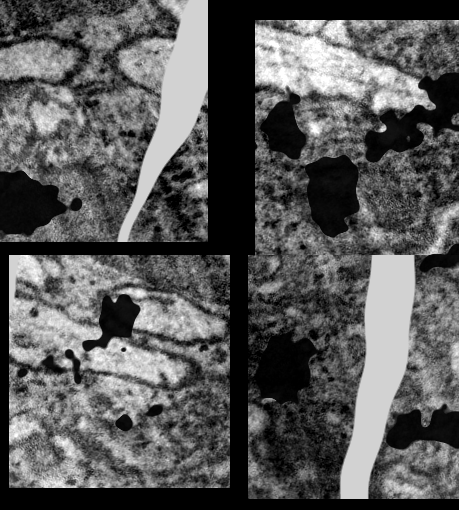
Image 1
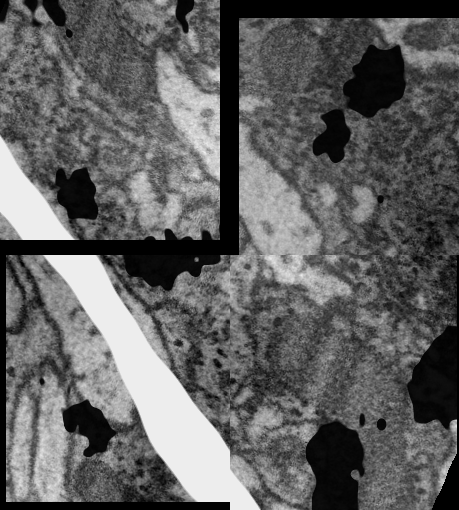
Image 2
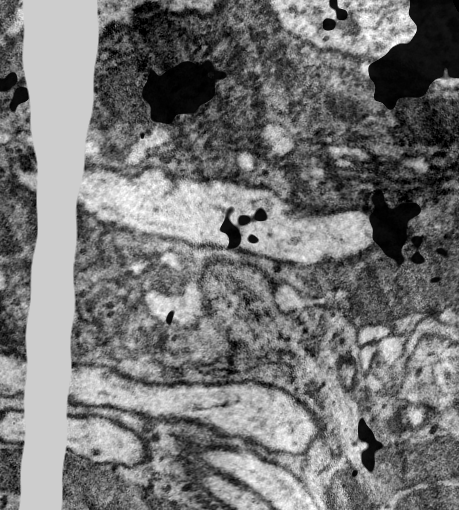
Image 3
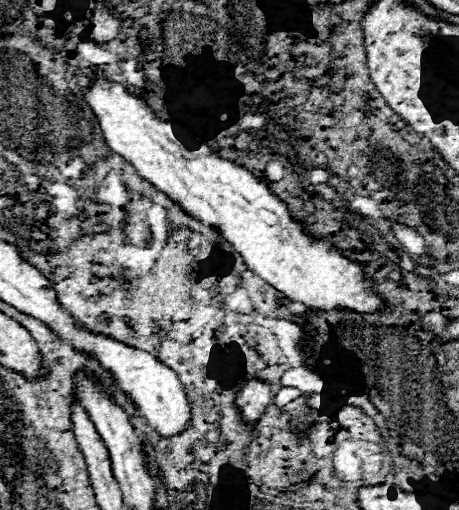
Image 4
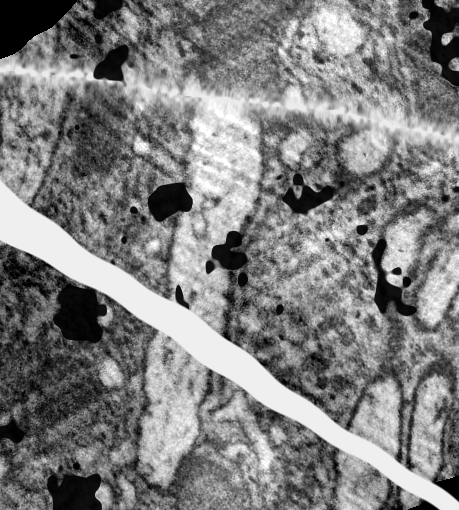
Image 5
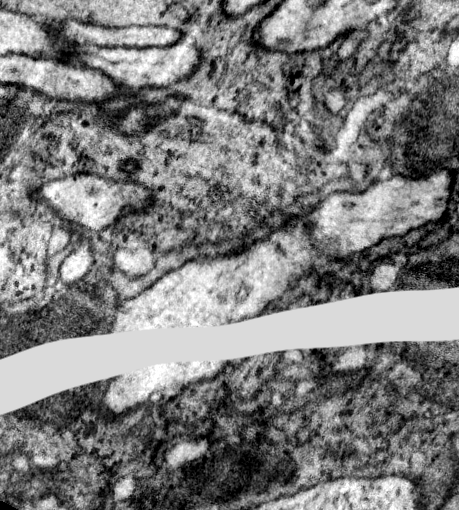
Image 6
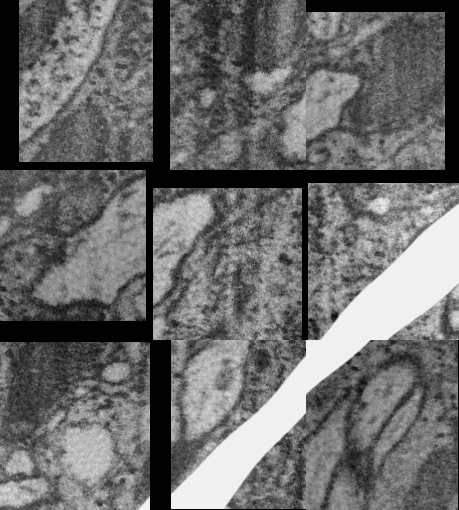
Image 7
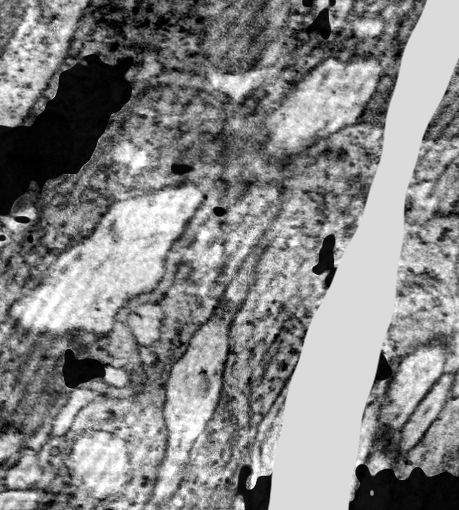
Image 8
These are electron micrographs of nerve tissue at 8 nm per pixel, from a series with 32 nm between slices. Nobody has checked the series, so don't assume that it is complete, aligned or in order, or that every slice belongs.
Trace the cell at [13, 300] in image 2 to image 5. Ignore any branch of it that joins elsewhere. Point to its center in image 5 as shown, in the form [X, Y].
[435, 397]

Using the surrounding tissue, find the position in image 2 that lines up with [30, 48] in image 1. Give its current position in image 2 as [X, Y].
[182, 497]

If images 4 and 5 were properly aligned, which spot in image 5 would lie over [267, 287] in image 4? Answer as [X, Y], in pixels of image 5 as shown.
[264, 186]

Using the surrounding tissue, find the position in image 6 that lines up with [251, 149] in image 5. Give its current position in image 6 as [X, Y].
[158, 293]

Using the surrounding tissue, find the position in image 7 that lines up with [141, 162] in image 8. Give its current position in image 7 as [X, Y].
[175, 159]

